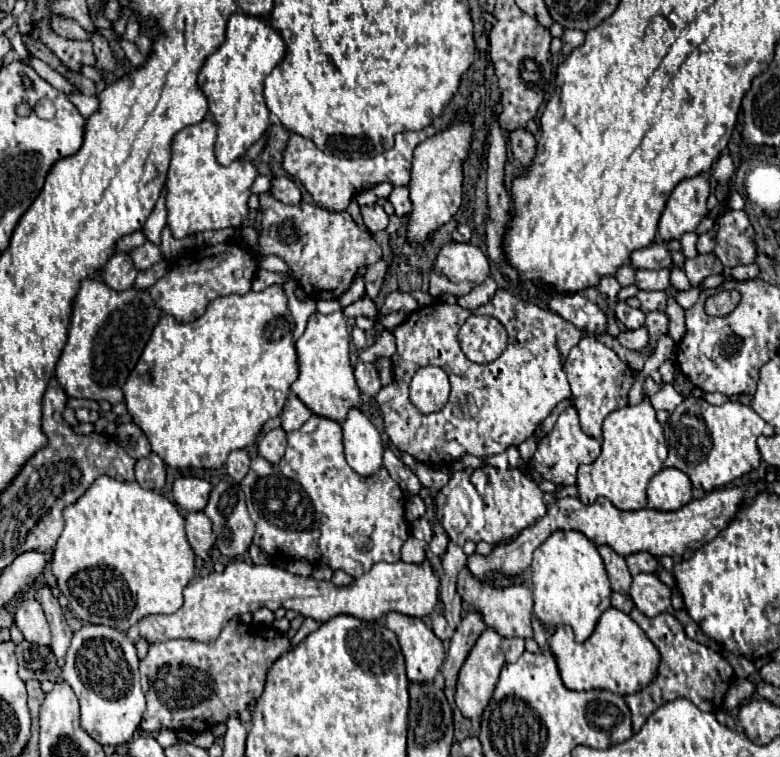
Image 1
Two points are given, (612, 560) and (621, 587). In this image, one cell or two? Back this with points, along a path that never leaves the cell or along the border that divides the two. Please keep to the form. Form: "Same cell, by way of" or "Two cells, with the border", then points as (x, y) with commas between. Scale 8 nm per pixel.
Same cell, by way of (617, 575)

